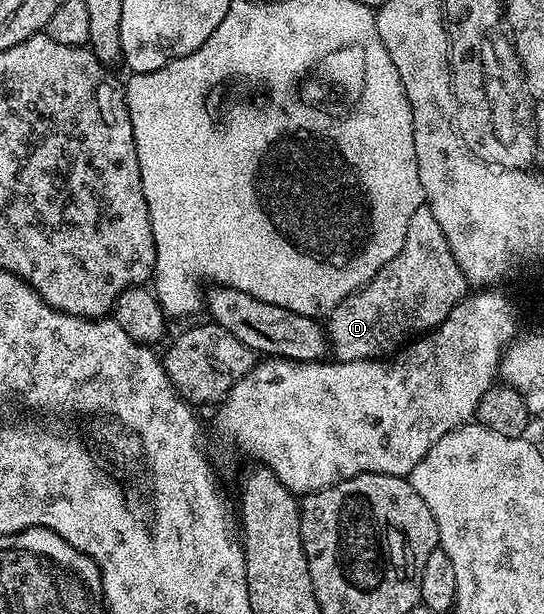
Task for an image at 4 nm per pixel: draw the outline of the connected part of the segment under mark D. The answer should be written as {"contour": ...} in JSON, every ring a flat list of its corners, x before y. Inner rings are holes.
{"contour":[[422,206,411,214,403,250,375,274,370,284,328,313,327,335,332,355,341,362,392,357,414,338,443,323,466,295,465,275,451,254,451,246,447,246,443,229,435,220,435,214]]}

